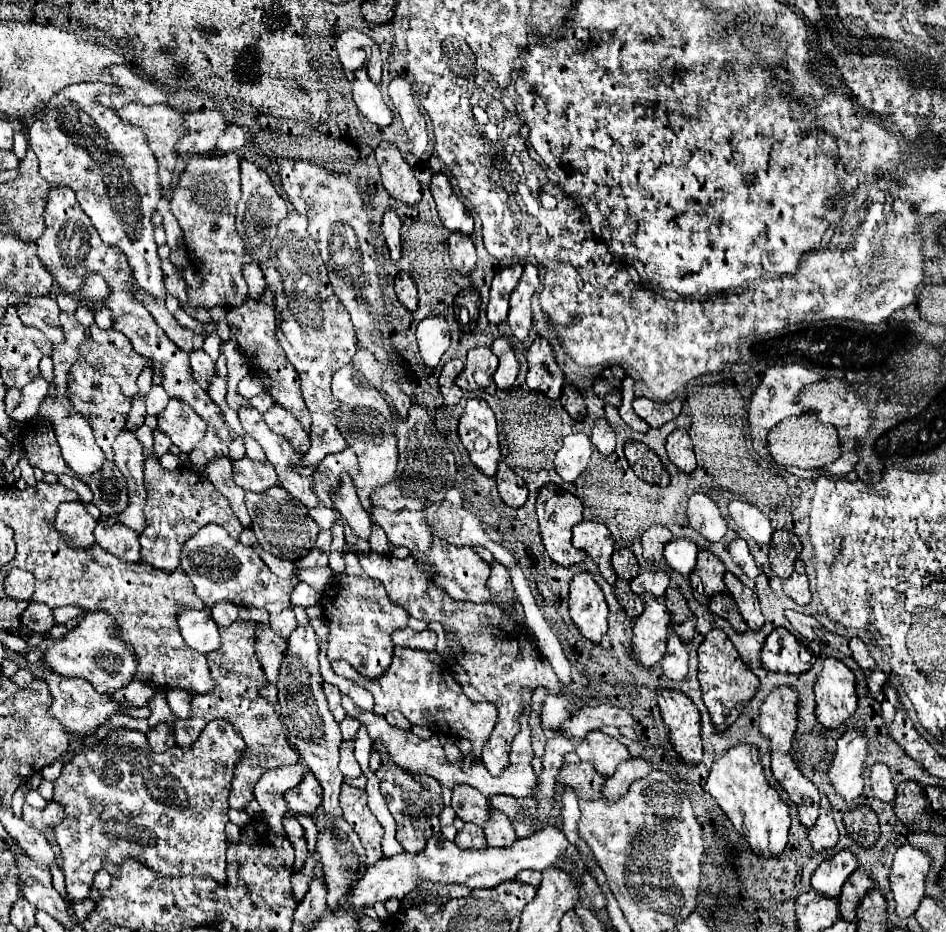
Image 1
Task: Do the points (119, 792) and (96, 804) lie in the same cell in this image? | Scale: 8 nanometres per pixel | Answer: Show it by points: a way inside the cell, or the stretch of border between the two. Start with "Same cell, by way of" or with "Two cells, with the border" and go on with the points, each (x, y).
Same cell, by way of (105, 793)

